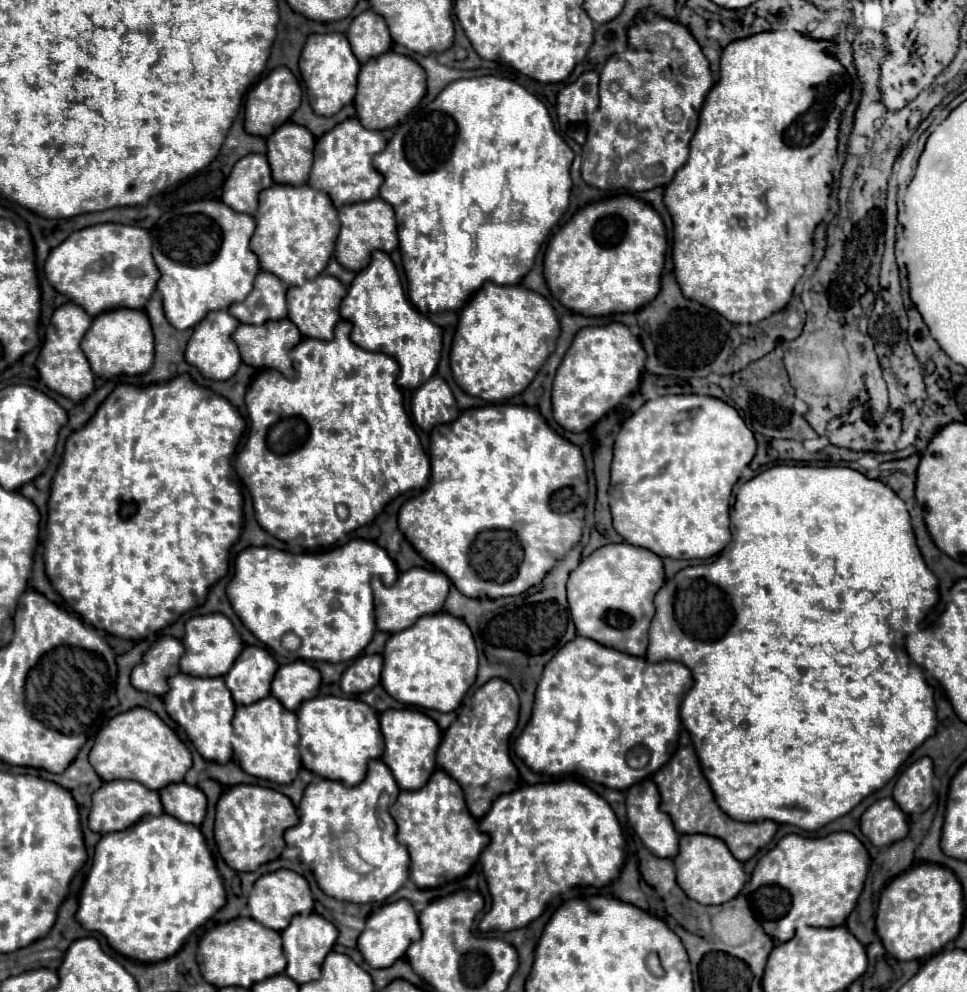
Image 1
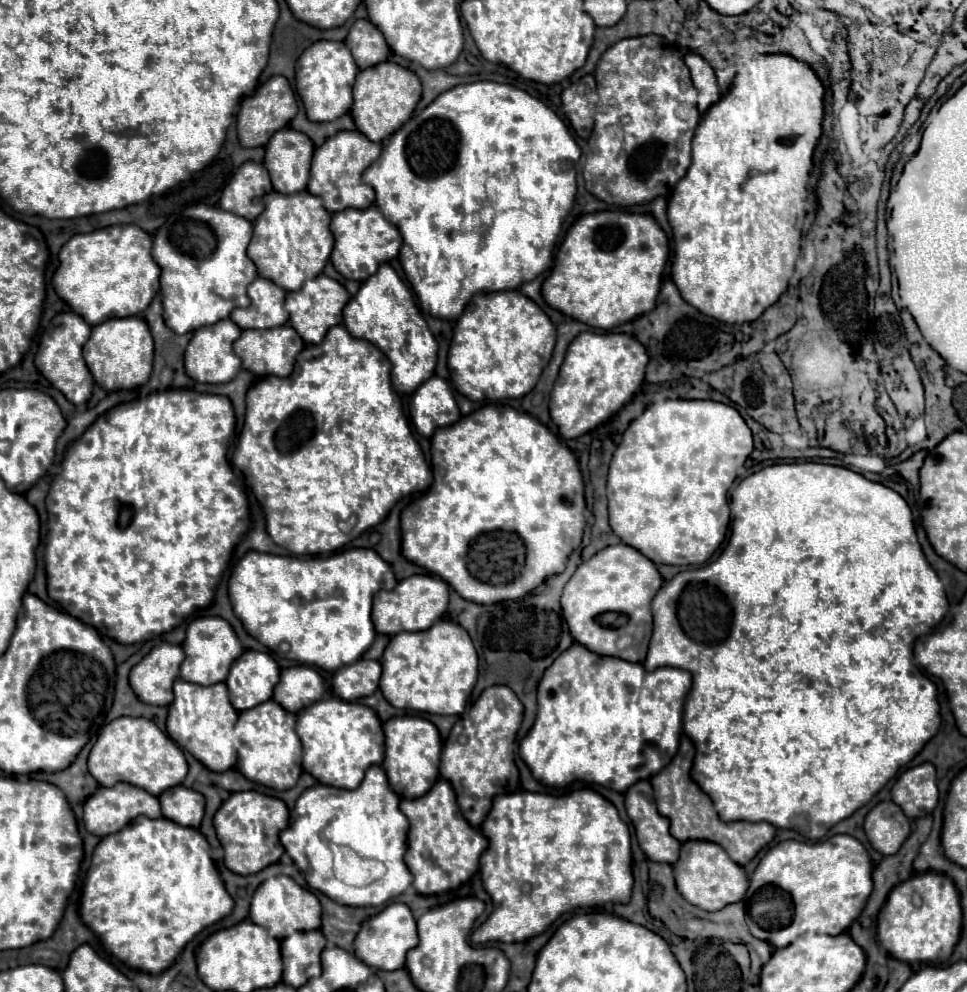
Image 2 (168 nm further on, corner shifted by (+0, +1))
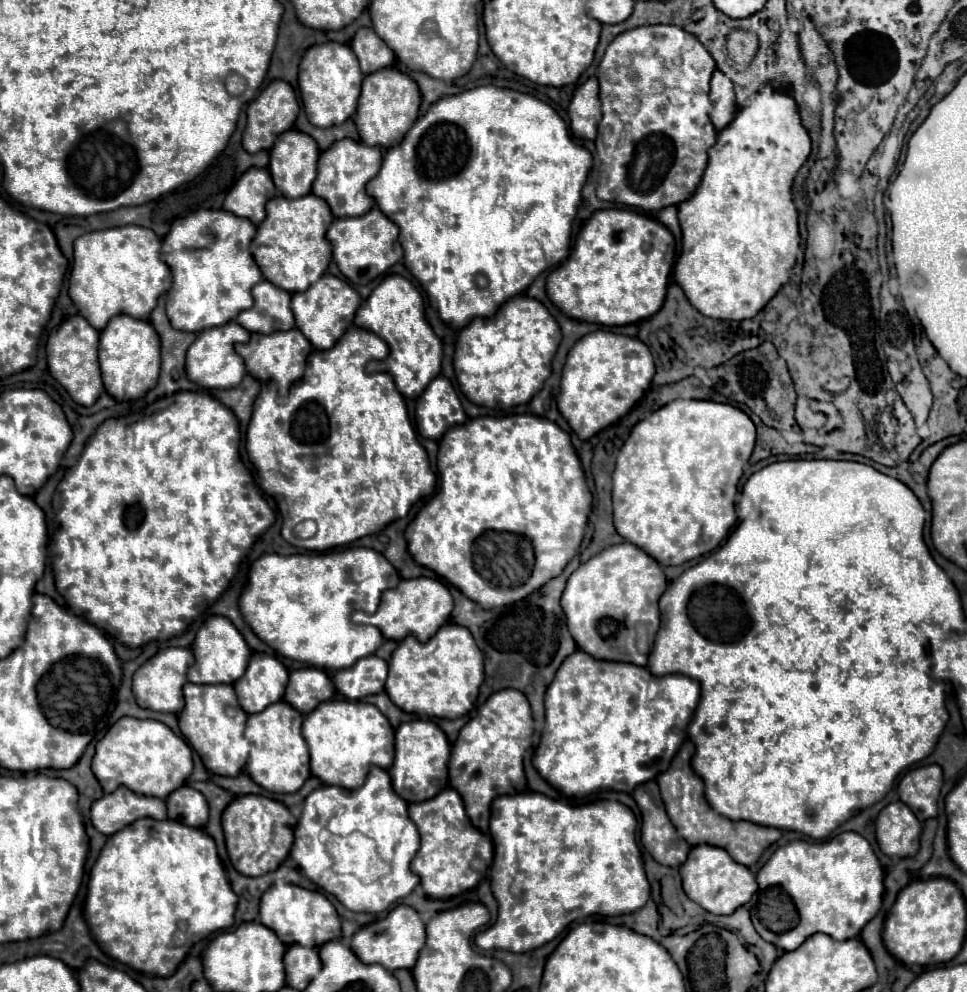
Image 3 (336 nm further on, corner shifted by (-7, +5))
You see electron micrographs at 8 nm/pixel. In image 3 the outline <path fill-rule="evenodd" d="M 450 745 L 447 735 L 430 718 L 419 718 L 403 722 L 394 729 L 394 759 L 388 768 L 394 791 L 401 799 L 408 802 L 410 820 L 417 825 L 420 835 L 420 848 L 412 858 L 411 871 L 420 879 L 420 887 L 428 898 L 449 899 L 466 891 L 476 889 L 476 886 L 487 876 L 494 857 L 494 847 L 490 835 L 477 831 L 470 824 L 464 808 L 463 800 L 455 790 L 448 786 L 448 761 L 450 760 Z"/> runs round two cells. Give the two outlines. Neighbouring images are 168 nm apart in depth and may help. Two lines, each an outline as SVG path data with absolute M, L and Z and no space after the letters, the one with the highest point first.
M430 718L403 722L394 729L394 759L388 768L394 791L408 803L433 799L448 785L450 745L447 735Z
M447 785L433 799L408 803L408 813L420 835L420 848L412 858L410 868L417 874L419 886L428 898L449 899L476 889L489 872L494 847L490 835L477 831L470 824L459 792Z

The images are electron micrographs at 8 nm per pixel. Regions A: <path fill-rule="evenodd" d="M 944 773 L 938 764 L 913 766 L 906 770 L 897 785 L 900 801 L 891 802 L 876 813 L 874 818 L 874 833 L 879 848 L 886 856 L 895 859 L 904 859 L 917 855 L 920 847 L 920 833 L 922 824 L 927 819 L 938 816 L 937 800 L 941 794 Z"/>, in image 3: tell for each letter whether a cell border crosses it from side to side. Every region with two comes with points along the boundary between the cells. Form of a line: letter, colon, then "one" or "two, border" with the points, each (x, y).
A: two, border (900, 802), (905, 803), (922, 823)

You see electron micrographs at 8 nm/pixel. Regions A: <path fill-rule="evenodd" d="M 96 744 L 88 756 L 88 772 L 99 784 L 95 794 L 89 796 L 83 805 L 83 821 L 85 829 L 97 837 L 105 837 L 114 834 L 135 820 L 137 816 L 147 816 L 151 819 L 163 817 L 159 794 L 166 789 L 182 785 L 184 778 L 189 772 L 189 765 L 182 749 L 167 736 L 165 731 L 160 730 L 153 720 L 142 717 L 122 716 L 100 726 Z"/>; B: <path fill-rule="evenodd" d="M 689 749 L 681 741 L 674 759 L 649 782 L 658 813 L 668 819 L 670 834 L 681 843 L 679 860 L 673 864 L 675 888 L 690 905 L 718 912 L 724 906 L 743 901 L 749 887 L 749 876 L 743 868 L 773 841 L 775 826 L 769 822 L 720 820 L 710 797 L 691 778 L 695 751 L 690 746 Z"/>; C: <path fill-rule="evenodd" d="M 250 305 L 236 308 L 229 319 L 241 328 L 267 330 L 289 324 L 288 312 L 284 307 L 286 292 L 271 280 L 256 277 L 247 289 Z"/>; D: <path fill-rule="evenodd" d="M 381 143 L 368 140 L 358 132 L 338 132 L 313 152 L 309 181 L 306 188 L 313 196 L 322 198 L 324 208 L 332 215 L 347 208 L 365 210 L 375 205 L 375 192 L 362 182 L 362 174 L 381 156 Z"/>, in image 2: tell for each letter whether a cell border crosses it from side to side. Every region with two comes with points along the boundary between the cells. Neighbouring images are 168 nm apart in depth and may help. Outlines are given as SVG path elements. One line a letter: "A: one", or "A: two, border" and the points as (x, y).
A: two, border (99, 787), (108, 787), (117, 781), (125, 781), (141, 787), (158, 797)
B: two, border (681, 843), (687, 839), (713, 841), (735, 863), (743, 867)
C: one
D: one

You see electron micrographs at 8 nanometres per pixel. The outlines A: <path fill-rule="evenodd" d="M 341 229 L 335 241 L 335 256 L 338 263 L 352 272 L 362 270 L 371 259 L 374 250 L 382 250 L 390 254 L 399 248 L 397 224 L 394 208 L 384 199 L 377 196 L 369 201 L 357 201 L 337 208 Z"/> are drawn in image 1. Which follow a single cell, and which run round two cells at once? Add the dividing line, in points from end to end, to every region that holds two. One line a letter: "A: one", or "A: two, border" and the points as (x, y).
A: one

